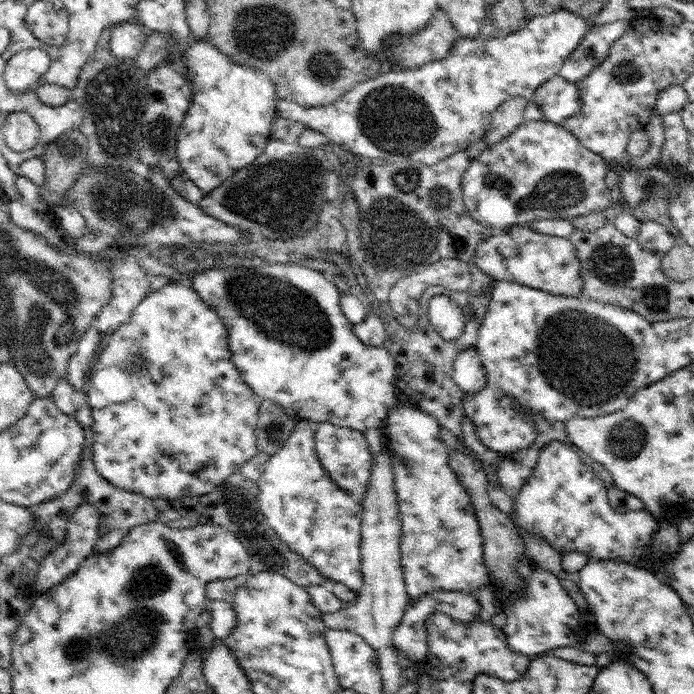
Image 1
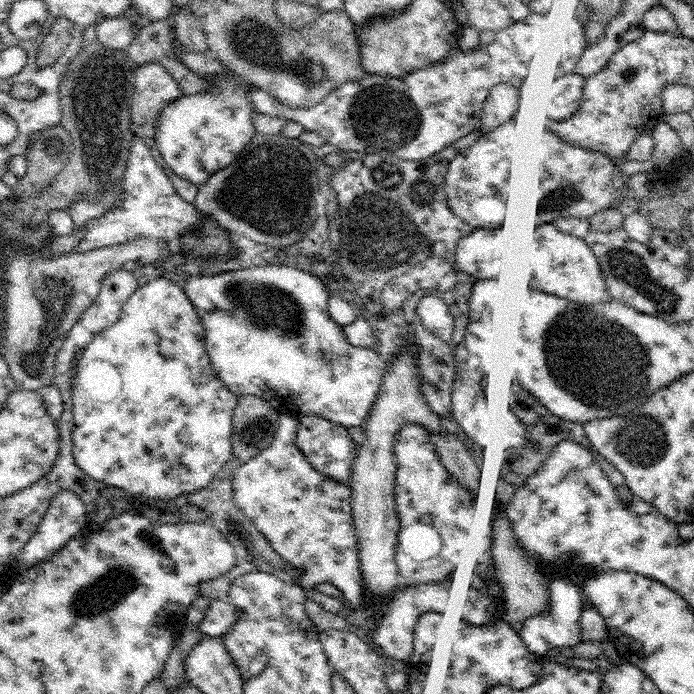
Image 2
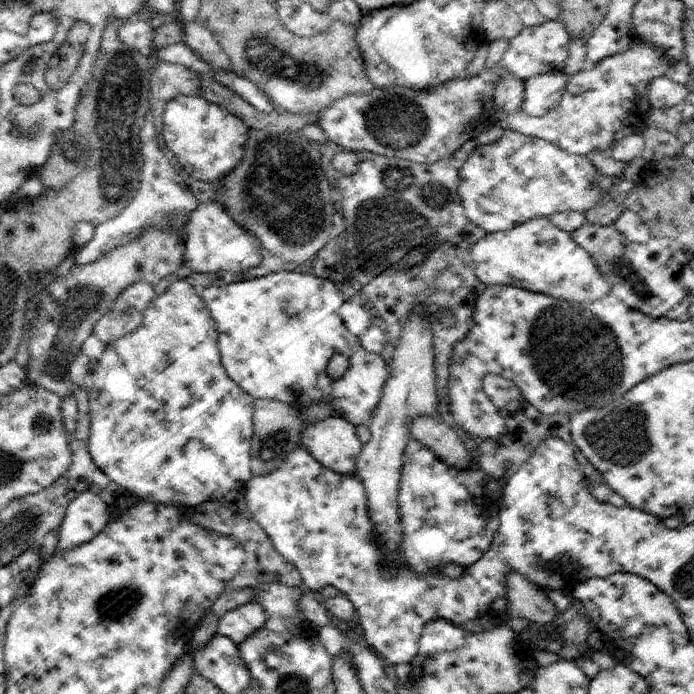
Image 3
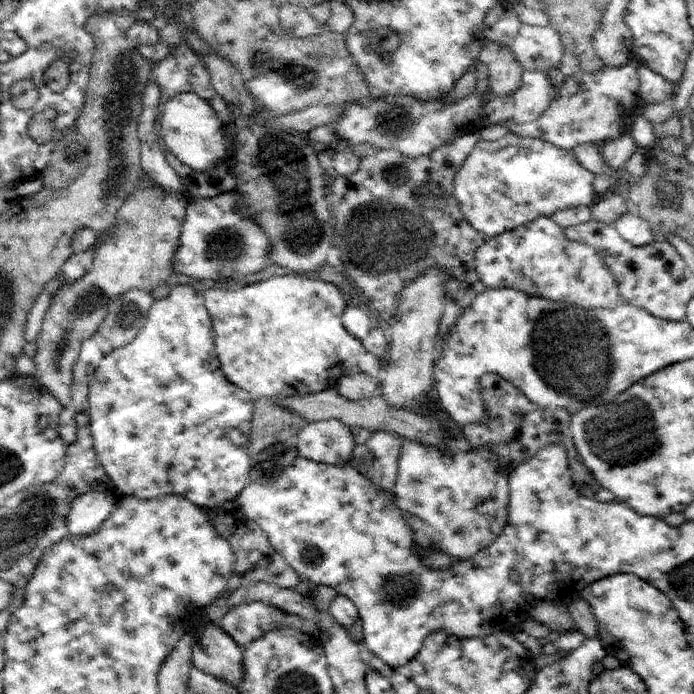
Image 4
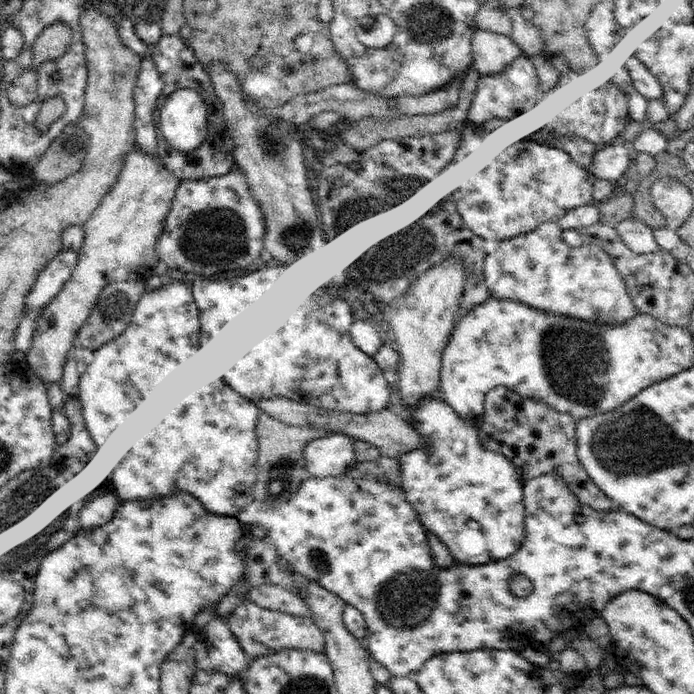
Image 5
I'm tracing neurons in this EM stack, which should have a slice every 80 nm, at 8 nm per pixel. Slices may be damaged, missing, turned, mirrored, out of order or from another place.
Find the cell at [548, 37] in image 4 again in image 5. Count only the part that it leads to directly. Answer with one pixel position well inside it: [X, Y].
[526, 34]

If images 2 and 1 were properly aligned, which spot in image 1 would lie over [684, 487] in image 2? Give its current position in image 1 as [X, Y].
[666, 483]

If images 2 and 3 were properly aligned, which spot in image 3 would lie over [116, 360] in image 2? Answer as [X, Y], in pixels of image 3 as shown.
[133, 364]

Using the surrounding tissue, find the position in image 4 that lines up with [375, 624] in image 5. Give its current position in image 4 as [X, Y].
[369, 617]

